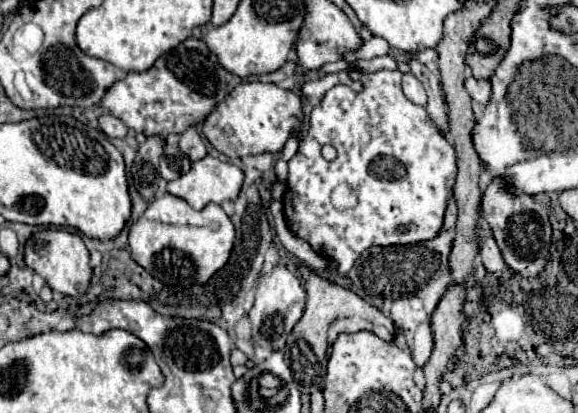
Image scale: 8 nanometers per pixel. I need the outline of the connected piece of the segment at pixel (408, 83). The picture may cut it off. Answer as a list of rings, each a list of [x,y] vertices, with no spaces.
[[[405,73],[403,75],[403,93],[407,95],[407,99],[411,99],[417,105],[427,105],[427,95],[425,89],[421,85],[421,81],[413,75],[413,73]]]

